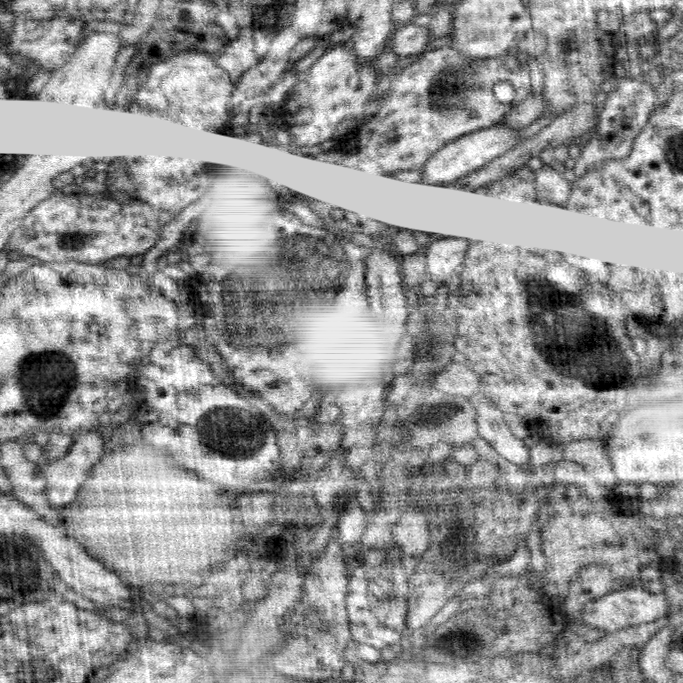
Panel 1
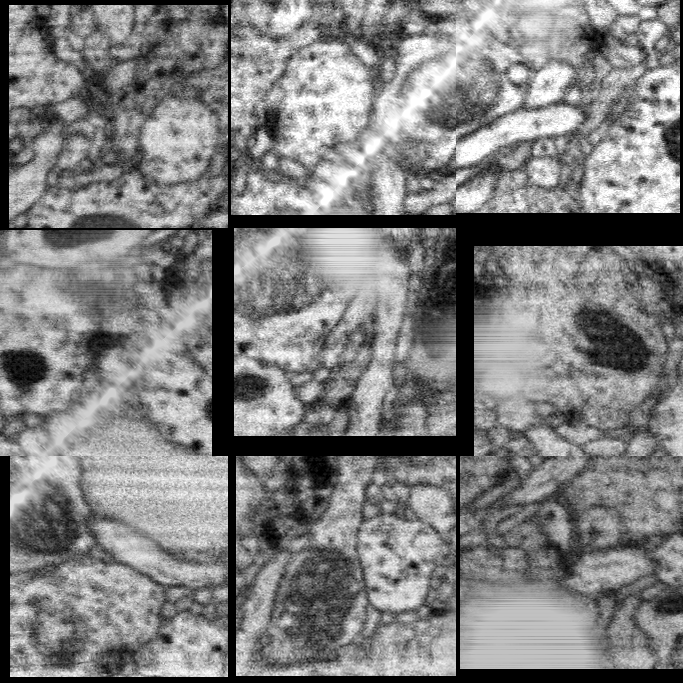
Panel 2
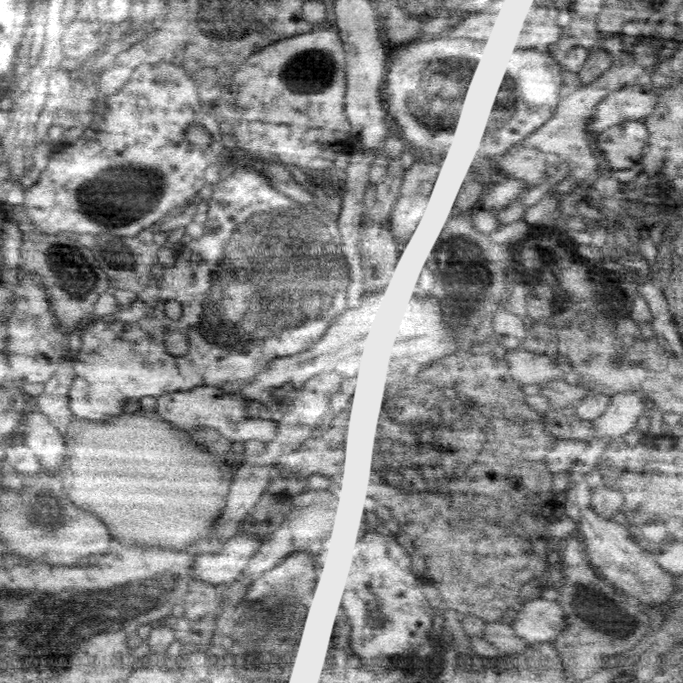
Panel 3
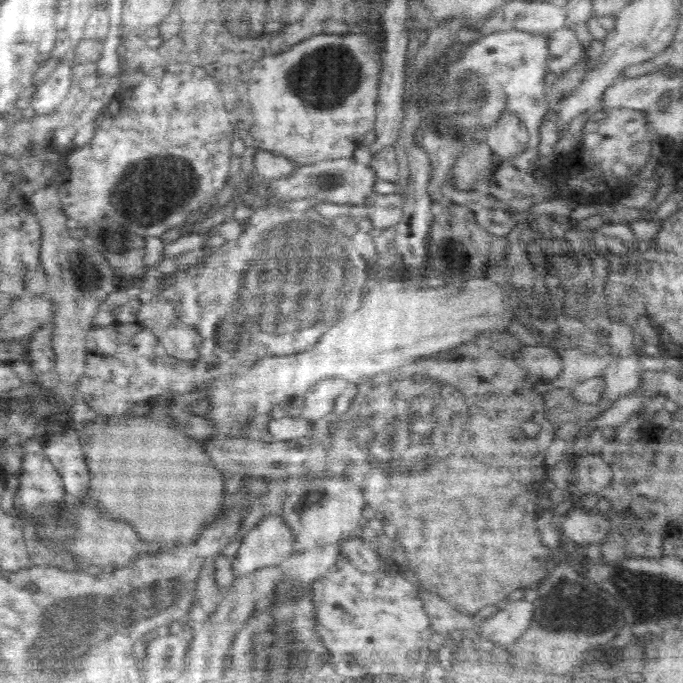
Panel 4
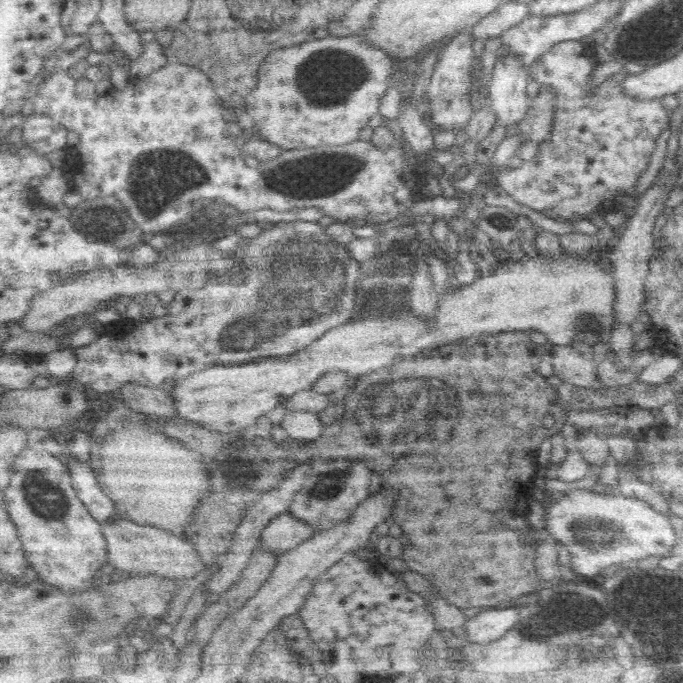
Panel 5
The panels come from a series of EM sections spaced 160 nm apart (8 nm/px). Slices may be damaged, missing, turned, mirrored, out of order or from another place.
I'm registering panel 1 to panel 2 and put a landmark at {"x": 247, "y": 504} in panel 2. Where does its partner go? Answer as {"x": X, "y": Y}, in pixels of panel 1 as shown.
{"x": 231, "y": 536}

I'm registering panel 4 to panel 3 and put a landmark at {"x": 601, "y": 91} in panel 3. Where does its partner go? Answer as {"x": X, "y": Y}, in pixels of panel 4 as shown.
{"x": 592, "y": 88}

